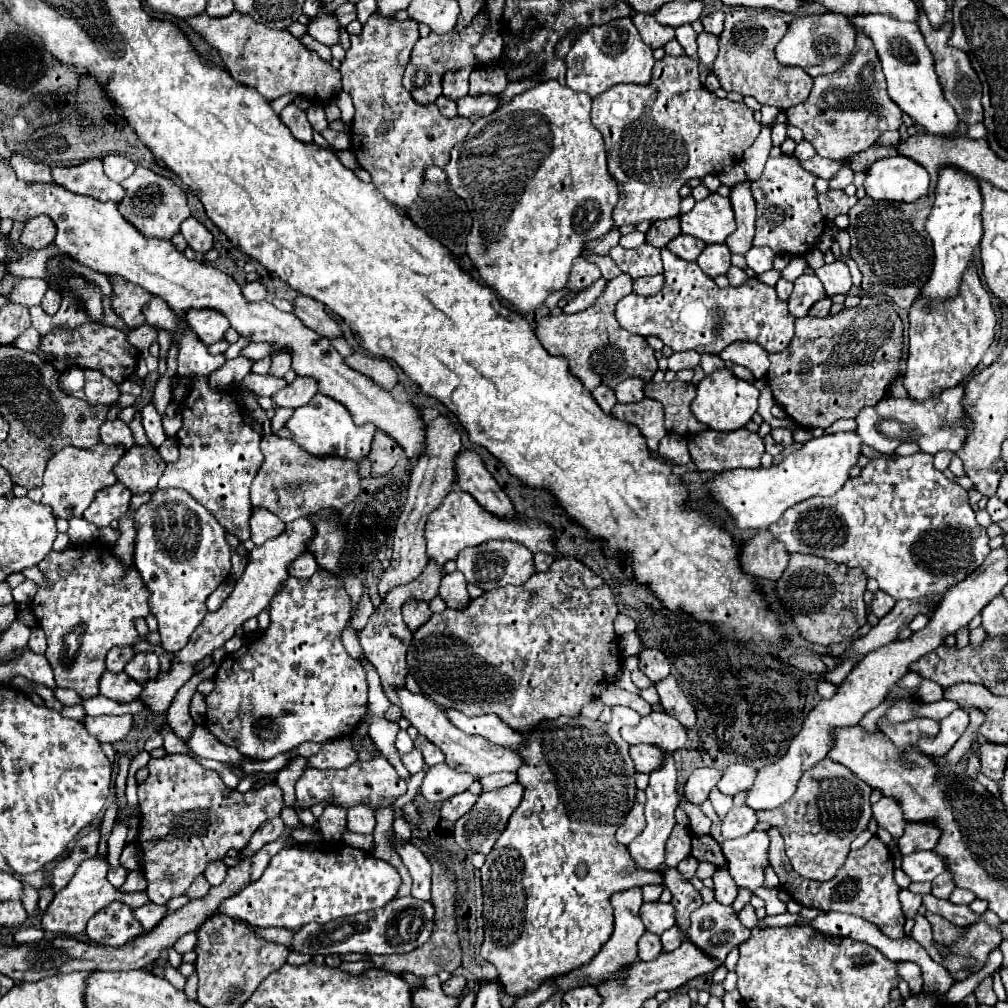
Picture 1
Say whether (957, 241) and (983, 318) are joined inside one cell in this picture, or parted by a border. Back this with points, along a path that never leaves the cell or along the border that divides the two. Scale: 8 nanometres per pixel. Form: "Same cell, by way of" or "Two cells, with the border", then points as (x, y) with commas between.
Two cells, with the border (937, 302), (946, 302), (948, 299), (954, 299), (958, 295), (963, 272), (974, 261)

